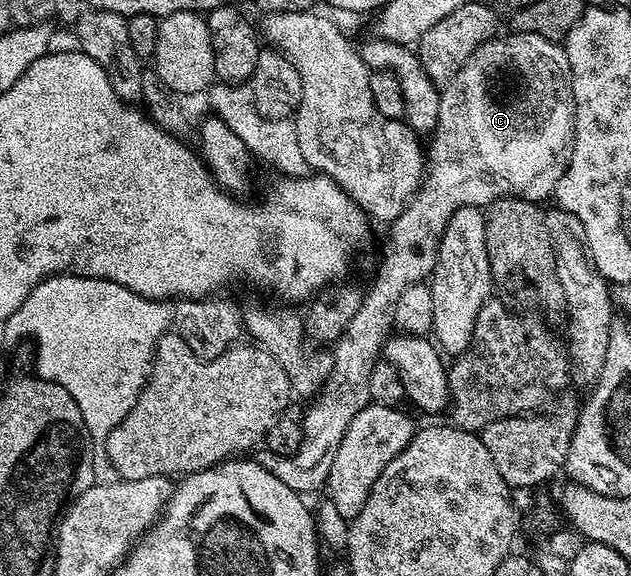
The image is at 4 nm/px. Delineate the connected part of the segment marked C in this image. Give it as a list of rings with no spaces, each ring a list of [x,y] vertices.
[[[517,32],[503,33],[501,36],[489,38],[484,44],[480,44],[480,48],[476,48],[476,52],[472,52],[472,56],[468,56],[468,60],[464,64],[464,68],[460,68],[460,72],[456,72],[456,76],[450,81],[449,86],[441,87],[438,95],[438,126],[432,131],[432,139],[434,138],[434,147],[429,147],[428,160],[434,164],[434,167],[429,167],[428,173],[425,175],[424,181],[414,197],[402,207],[402,211],[392,219],[390,226],[390,240],[386,244],[386,252],[382,256],[382,264],[378,268],[378,275],[374,278],[374,283],[370,286],[370,291],[365,291],[362,307],[356,312],[356,316],[352,316],[352,320],[348,324],[346,331],[342,333],[342,337],[337,342],[333,343],[332,359],[334,367],[330,374],[330,378],[323,383],[320,393],[305,407],[302,415],[302,427],[304,428],[304,436],[298,451],[287,458],[280,458],[277,454],[269,452],[261,455],[260,461],[265,470],[270,470],[272,476],[276,476],[276,480],[280,480],[284,484],[288,484],[288,488],[292,488],[298,494],[309,496],[313,490],[321,491],[328,480],[328,472],[332,472],[332,460],[336,460],[336,448],[340,448],[340,440],[344,440],[344,432],[348,432],[348,424],[352,424],[352,420],[356,420],[356,412],[360,412],[365,406],[371,405],[372,399],[370,396],[370,377],[372,376],[372,368],[380,361],[384,354],[384,347],[390,337],[392,337],[392,327],[394,326],[394,309],[400,300],[400,296],[404,296],[404,292],[409,286],[421,283],[423,280],[429,279],[434,272],[434,265],[438,259],[438,249],[440,248],[440,240],[444,236],[444,228],[448,224],[448,220],[456,213],[461,206],[476,206],[479,208],[489,207],[491,202],[497,198],[523,198],[529,202],[536,202],[539,204],[545,203],[545,198],[548,199],[553,195],[554,190],[558,187],[558,182],[562,179],[563,172],[570,167],[570,157],[574,148],[574,142],[536,142],[534,140],[534,124],[530,120],[536,120],[532,116],[536,116],[534,108],[538,106],[538,94],[536,90],[542,86],[546,88],[546,74],[556,74],[558,70],[570,70],[564,66],[570,66],[568,56],[566,55],[565,45],[559,44],[553,38],[545,38],[544,36],[536,36],[535,34],[519,34]]]

